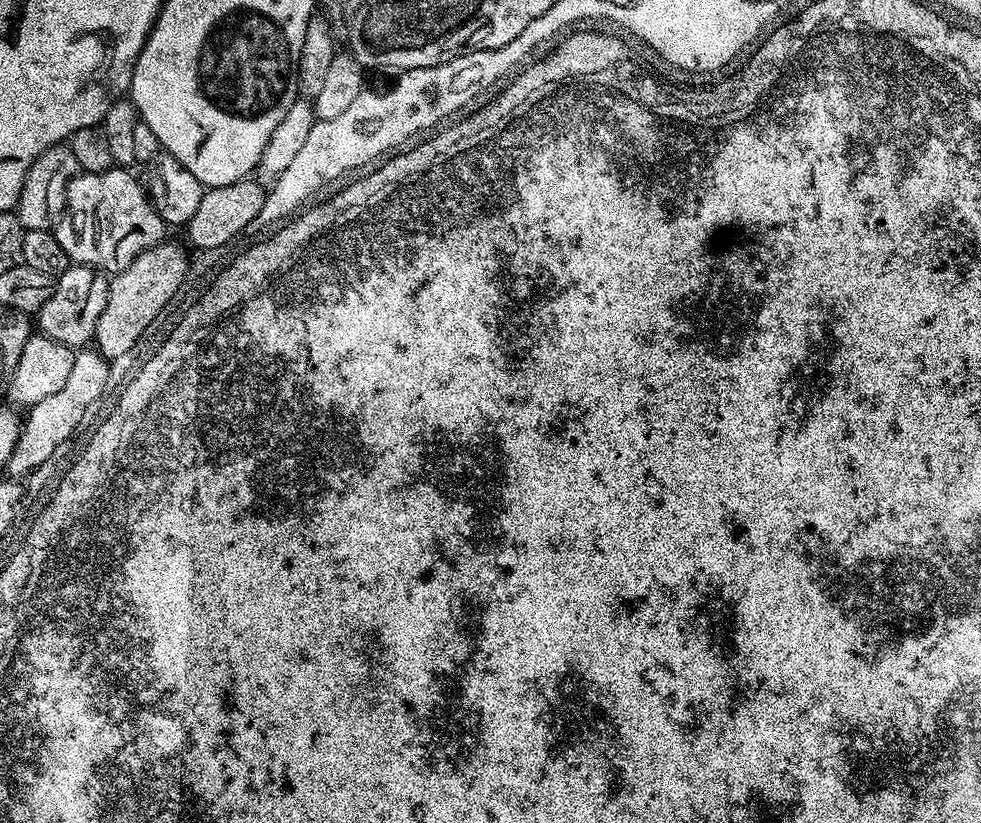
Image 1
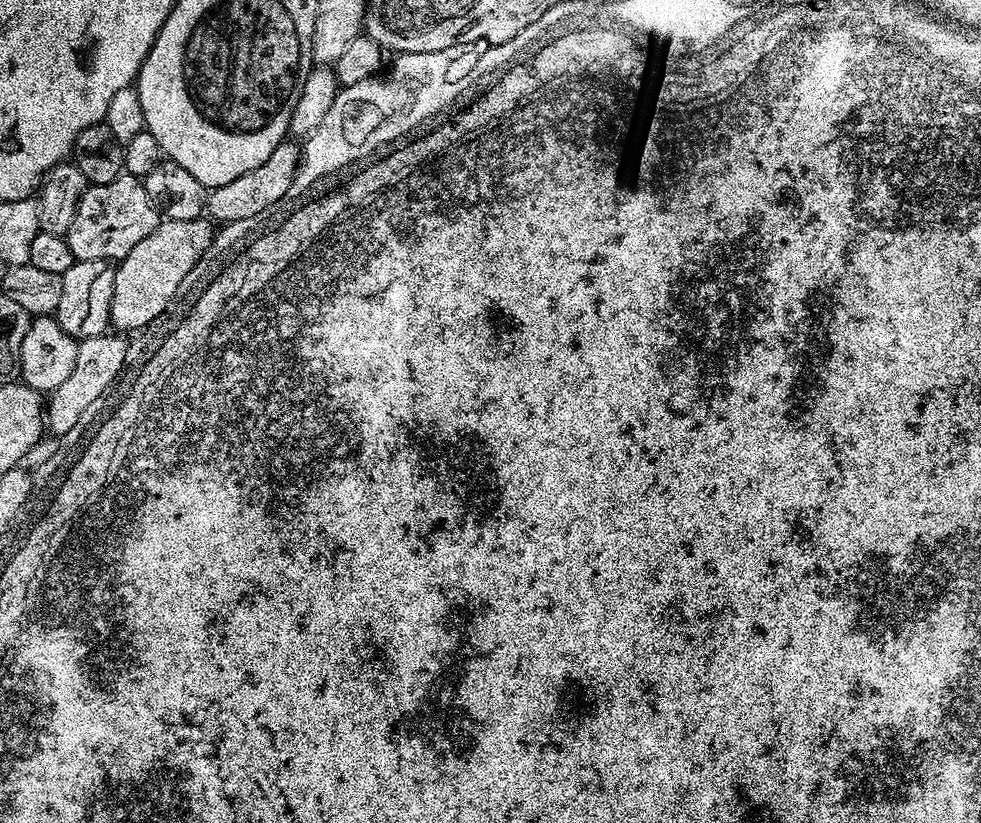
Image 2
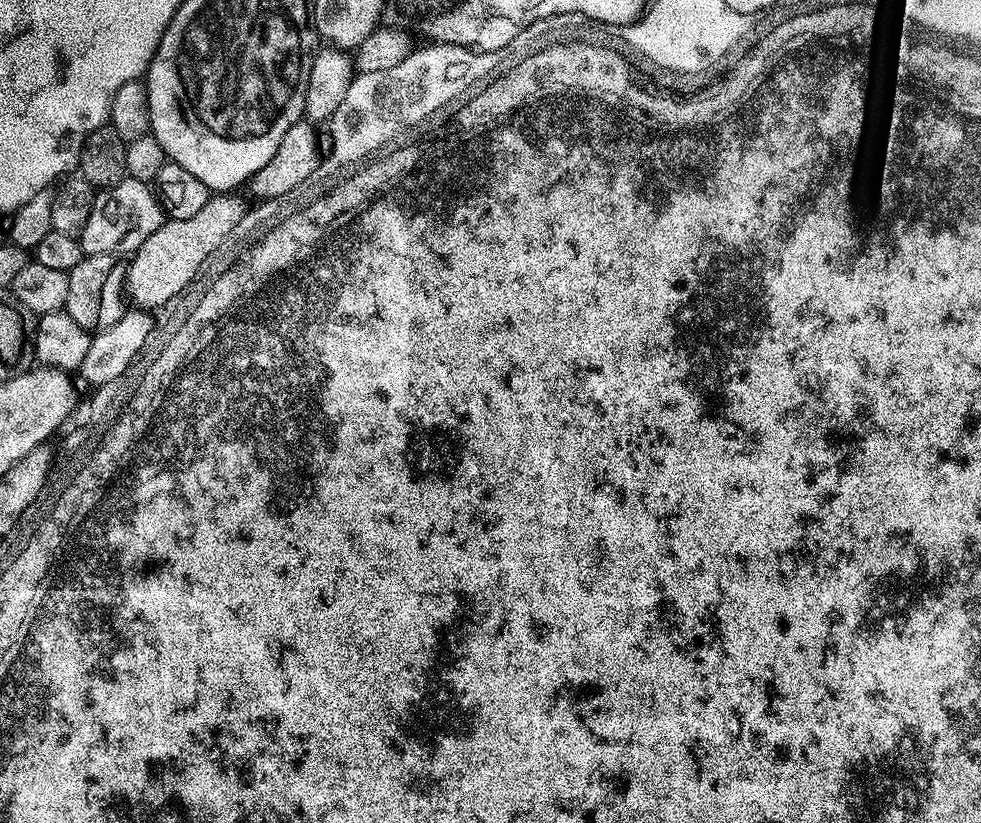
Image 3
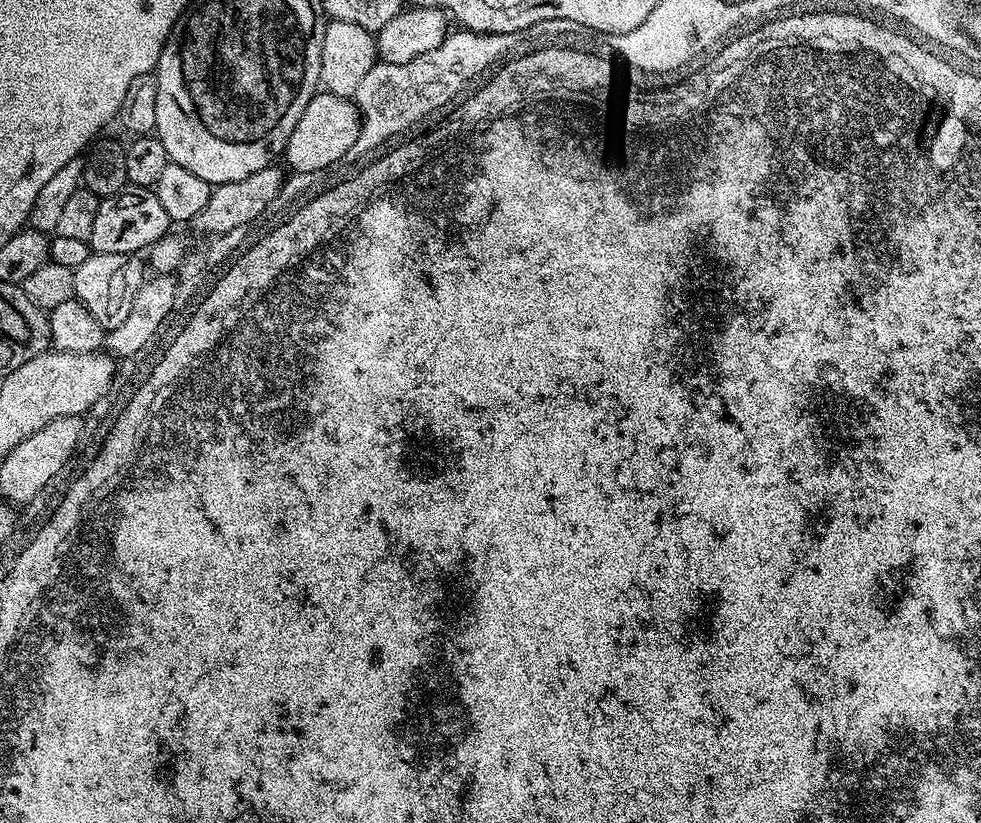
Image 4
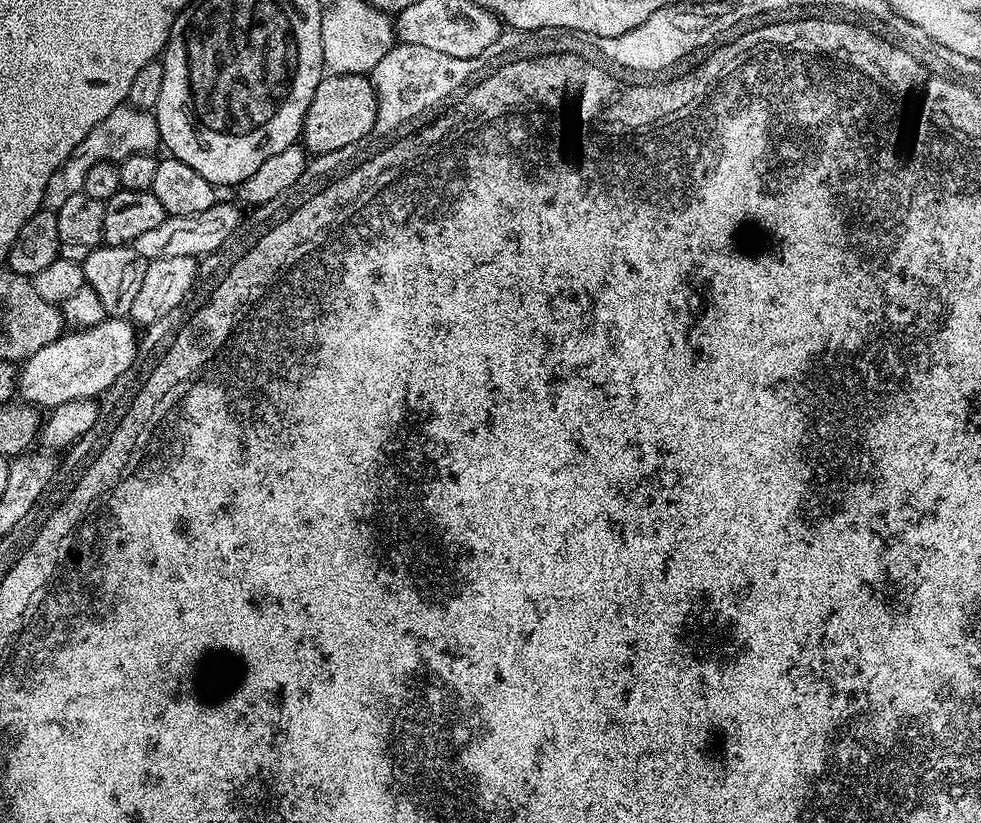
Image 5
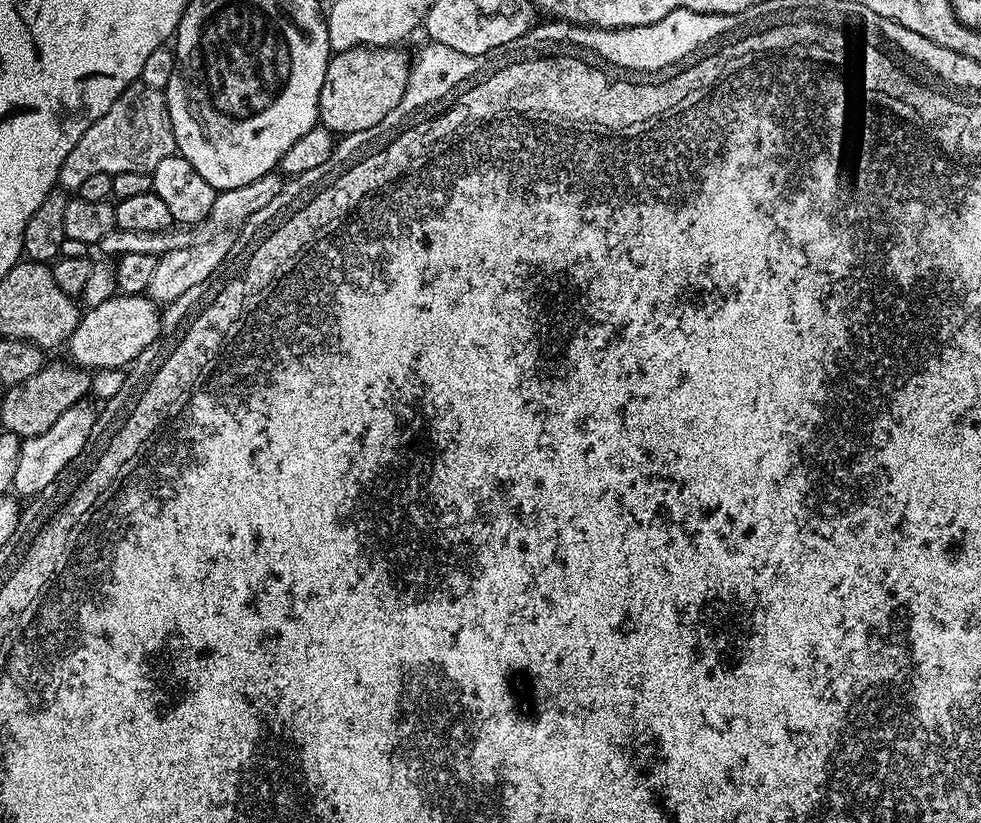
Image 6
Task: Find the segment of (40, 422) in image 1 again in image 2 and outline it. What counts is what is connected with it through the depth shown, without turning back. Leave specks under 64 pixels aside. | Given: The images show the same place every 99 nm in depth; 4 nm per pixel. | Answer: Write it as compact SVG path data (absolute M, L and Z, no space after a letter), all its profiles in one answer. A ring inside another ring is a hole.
M120 334L110 335L81 339L78 343L78 359L74 361L74 371L70 373L70 378L66 378L66 382L62 382L62 386L58 386L50 394L46 404L46 428L56 438L64 437L80 421L82 414L86 414L86 406L98 402L98 398L122 375L129 341Z

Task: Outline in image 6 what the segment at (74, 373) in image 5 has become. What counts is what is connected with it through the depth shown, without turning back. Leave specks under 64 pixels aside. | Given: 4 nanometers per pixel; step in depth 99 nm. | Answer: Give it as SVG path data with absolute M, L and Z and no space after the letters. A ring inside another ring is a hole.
M125 295L123 299L113 298L102 302L102 306L87 309L66 341L66 349L68 348L69 354L72 355L71 363L85 370L127 369L141 350L150 344L147 330L140 328L139 324L140 301L142 300L139 295ZM120 300L124 301L124 304ZM124 316L129 320L128 328L124 328Z

